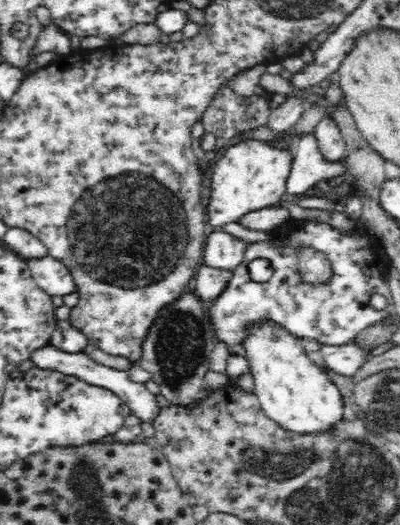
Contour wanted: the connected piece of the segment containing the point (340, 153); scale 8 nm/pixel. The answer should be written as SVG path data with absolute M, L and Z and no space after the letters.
M324 116L314 132L322 157L332 163L343 162L347 145L336 123L328 116Z

